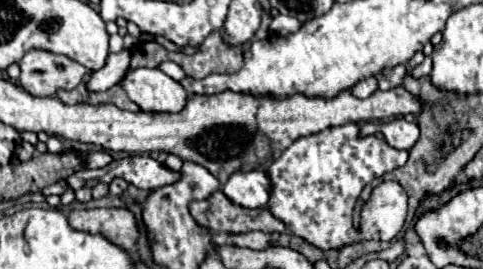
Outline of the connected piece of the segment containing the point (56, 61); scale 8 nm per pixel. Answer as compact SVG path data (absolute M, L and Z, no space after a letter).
M45 50L27 52L19 68L19 86L33 96L57 96L57 90L73 90L89 72L79 62Z

